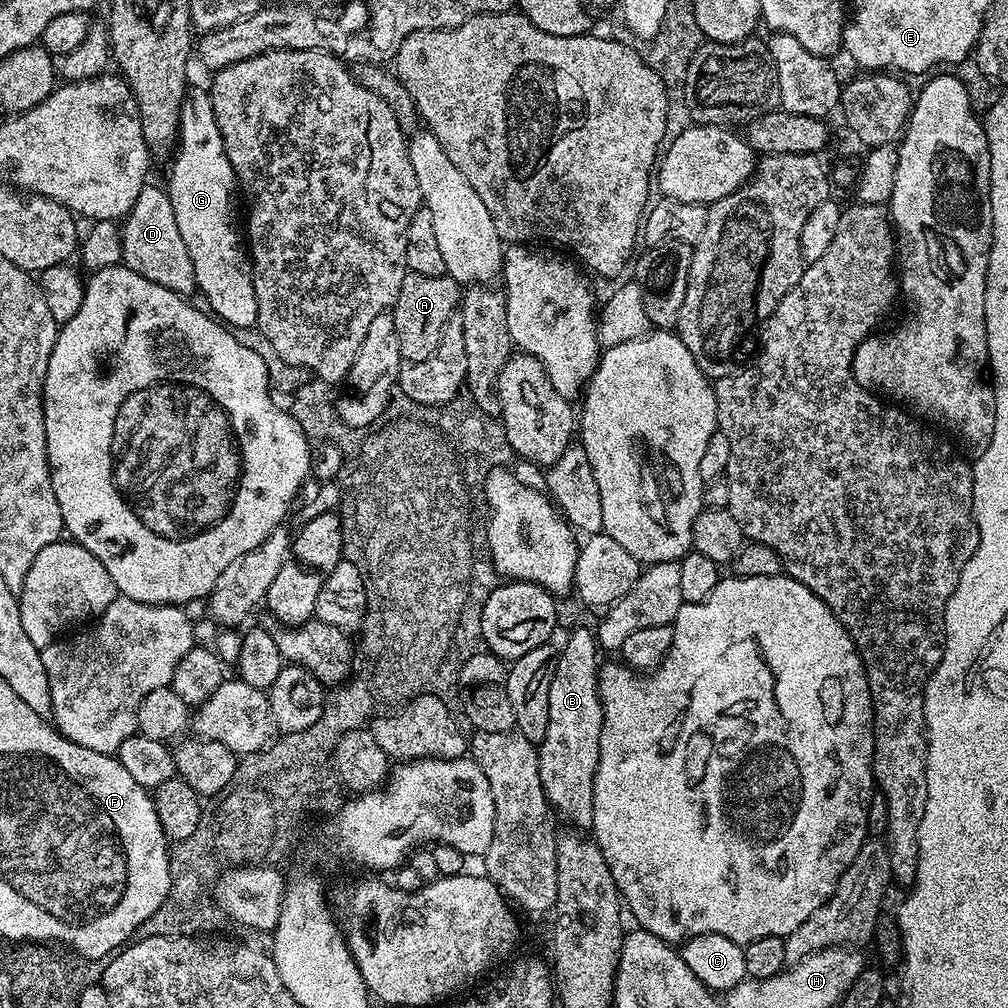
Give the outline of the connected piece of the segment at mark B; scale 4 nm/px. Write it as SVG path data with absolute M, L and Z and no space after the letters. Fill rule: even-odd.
M590 627L576 628L568 636L564 649L559 649L554 666L554 678L550 678L550 726L546 726L546 738L538 746L540 761L538 774L542 778L544 797L548 799L548 807L561 821L569 820L576 830L591 829L594 818L594 774L598 770L598 754L602 738L602 702L598 690L600 665L602 663L601 649L598 647L596 633Z

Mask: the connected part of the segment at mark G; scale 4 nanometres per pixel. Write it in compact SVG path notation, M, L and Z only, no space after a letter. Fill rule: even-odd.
M189 95L185 99L180 107L180 130L175 152L176 161L172 164L172 177L166 183L166 191L173 204L179 233L194 264L199 295L208 299L207 307L225 325L236 330L251 329L258 314L252 261L249 249L242 243L241 233L240 236L236 233L232 191L235 193L238 185L214 118L211 95Z

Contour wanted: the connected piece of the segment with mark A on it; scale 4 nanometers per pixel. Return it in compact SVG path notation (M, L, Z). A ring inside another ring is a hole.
M409 272L406 278L402 278L402 290L398 290L396 303L392 305L390 313L393 316L394 327L398 334L398 341L401 347L401 354L405 361L413 360L422 362L438 350L438 342L442 338L442 330L446 322L450 322L452 316L457 315L458 309L462 303L462 288L451 276L427 276L417 272Z

